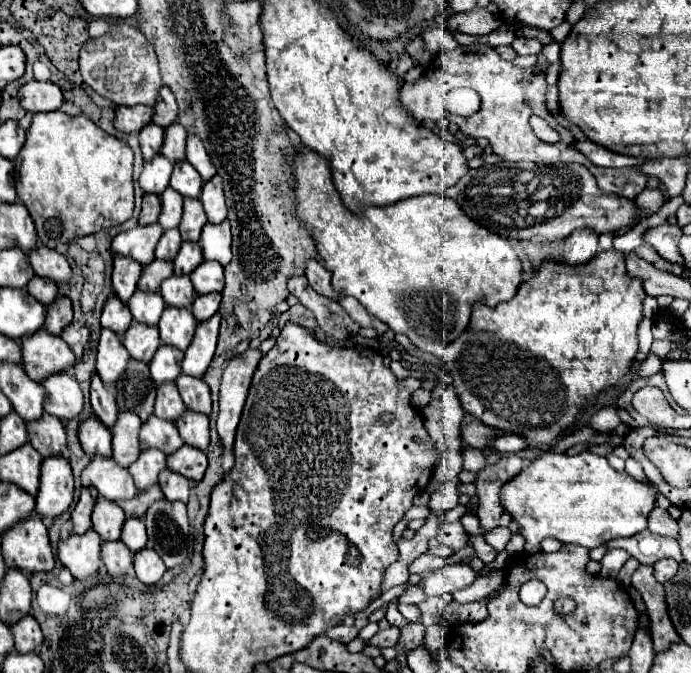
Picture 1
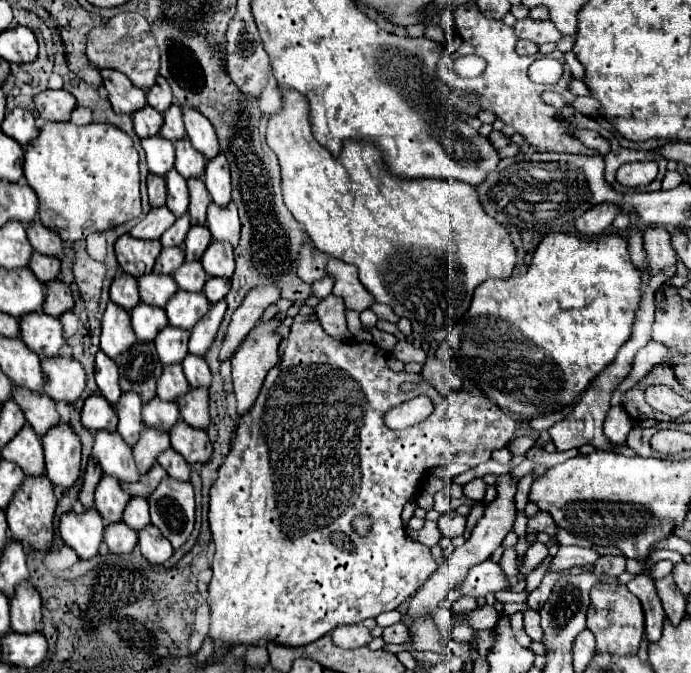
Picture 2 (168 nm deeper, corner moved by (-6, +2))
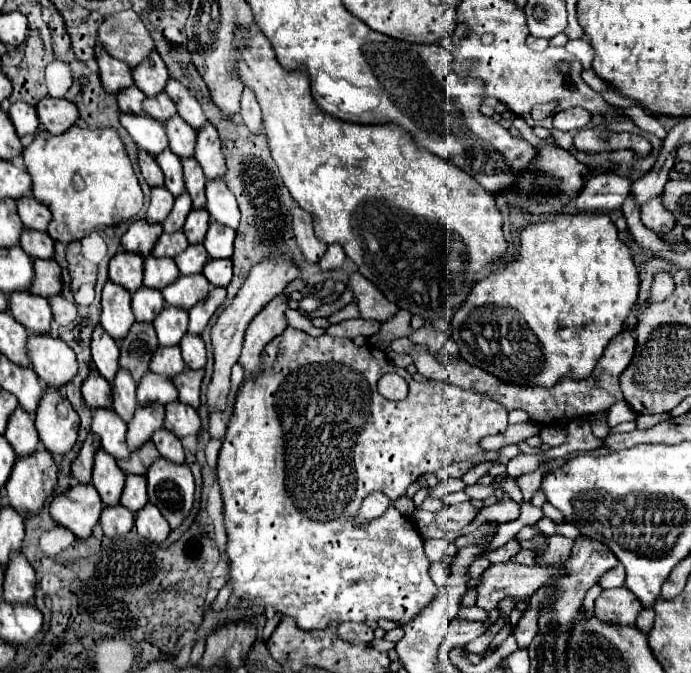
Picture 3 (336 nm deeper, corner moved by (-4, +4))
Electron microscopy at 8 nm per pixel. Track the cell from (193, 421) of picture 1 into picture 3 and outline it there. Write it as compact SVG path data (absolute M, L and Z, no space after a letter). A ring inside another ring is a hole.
M184 370L184 374L178 374L174 378L174 384L178 388L178 400L186 402L194 408L200 406L200 382L204 378L204 370Z

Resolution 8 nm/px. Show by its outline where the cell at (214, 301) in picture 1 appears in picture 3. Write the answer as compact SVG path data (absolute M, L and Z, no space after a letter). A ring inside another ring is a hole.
M208 260L204 266L204 276L214 286L228 286L232 280L232 260Z

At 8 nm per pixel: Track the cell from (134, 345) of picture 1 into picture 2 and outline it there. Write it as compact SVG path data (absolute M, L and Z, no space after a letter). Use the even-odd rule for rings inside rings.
M138 304L132 312L132 328L138 340L154 340L162 328L166 328L168 318L162 308L154 308L148 304Z

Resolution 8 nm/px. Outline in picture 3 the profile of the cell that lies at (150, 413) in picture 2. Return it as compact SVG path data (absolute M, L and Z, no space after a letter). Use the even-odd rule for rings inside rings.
M144 374L144 378L138 384L138 404L150 404L150 402L162 402L168 404L172 400L178 400L176 386L172 384L170 378L160 378L160 374Z

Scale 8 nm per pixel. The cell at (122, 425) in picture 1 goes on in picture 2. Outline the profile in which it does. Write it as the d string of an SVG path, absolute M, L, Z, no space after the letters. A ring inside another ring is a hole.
M134 392L122 394L122 398L116 404L116 414L118 414L118 420L120 420L118 422L118 434L132 448L138 442L140 432L144 430L142 402L138 400L138 394L134 394Z

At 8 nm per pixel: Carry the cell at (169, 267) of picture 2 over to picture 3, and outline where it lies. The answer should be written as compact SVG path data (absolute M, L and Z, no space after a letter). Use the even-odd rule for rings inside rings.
M176 232L176 234L162 234L162 238L156 242L152 254L156 258L168 256L168 258L176 258L180 252L184 252L188 248L188 240L184 238L184 232Z

